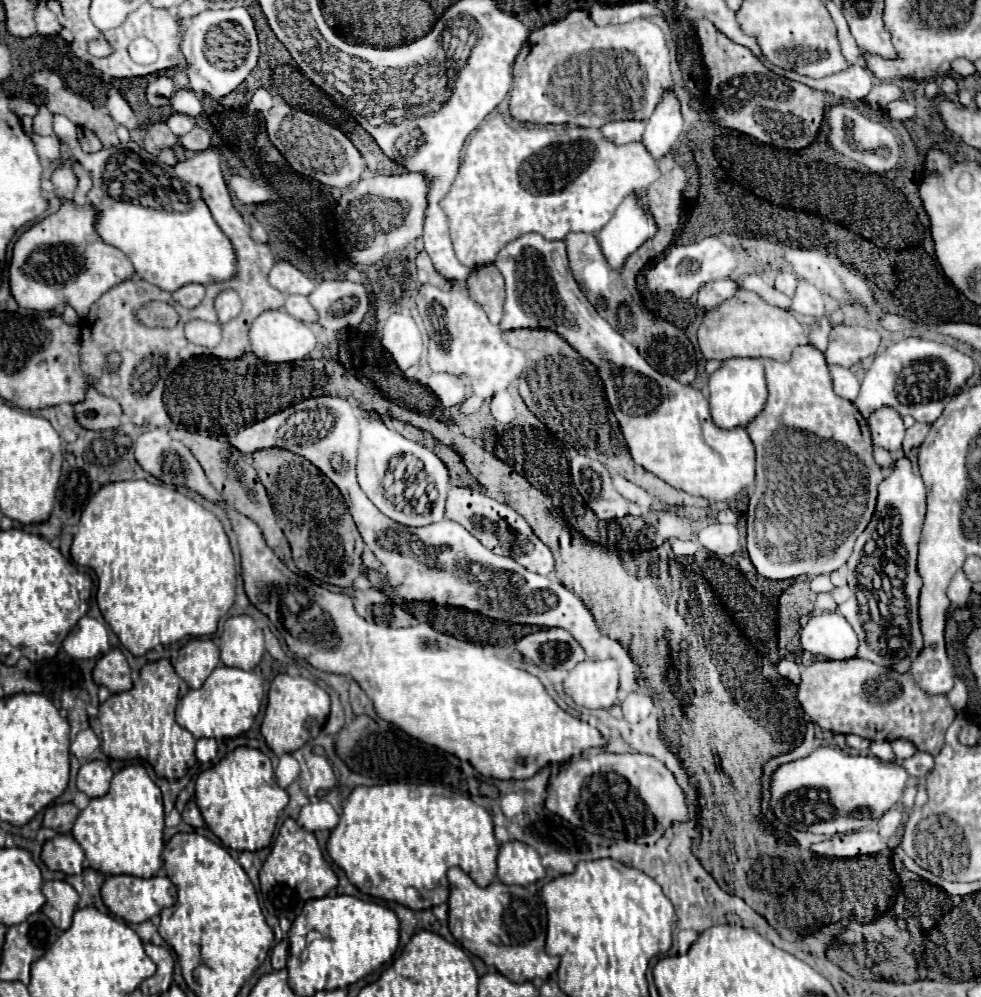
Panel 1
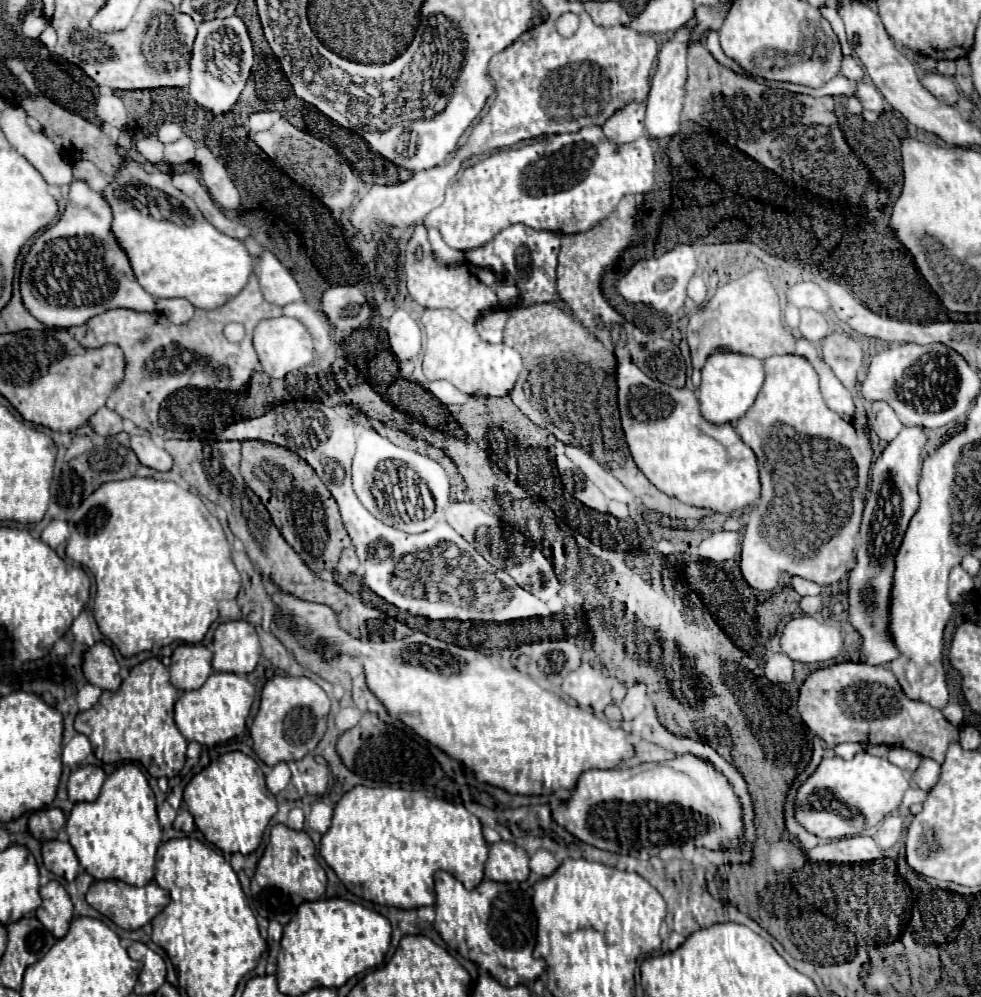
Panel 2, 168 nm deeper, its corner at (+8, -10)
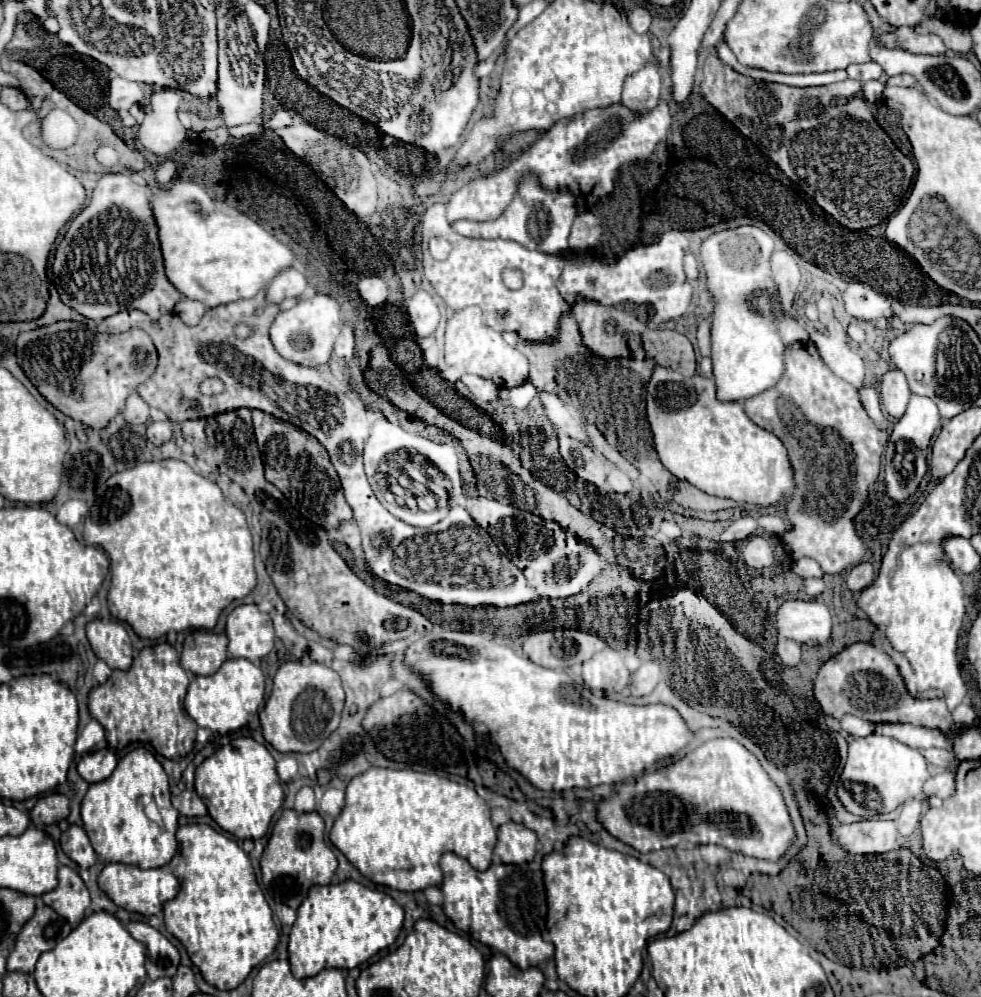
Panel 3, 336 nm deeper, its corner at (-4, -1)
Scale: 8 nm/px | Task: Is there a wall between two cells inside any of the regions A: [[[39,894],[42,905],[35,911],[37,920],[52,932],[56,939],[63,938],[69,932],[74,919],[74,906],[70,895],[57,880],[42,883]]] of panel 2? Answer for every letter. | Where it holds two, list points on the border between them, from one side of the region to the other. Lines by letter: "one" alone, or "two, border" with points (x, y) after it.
A: one

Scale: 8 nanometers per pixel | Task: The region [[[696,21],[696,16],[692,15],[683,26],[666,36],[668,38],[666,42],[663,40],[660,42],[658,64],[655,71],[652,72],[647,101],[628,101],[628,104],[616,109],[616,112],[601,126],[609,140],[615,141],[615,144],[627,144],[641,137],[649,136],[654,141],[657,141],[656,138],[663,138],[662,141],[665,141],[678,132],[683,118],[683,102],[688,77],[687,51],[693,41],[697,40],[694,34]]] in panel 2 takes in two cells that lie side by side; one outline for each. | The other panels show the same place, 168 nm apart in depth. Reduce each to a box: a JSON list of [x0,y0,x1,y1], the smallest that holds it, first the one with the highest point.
[[645,15,697,141],[603,101,647,144]]

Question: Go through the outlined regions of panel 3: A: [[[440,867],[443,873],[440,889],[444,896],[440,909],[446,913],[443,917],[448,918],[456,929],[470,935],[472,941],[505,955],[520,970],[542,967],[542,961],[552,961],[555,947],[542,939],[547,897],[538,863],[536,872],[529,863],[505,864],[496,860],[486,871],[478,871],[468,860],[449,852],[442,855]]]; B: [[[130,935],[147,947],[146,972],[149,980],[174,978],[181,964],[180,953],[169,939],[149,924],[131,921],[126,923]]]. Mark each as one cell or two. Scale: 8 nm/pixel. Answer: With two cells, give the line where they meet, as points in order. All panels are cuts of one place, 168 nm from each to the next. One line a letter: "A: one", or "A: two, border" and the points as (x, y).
A: one
B: one

